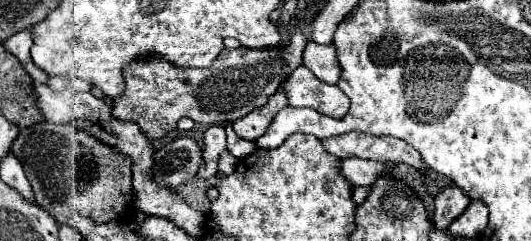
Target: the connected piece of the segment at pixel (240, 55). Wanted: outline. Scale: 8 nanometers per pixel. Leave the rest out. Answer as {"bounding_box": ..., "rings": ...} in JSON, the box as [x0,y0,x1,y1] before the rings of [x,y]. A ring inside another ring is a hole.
{"bounding_box":[113,33,307,139],"rings":[[[297,33],[289,45],[277,49],[223,49],[211,69],[177,69],[159,59],[135,61],[125,69],[127,89],[121,97],[113,99],[113,115],[123,121],[135,121],[151,139],[161,139],[165,133],[177,129],[181,117],[191,117],[203,125],[235,121],[265,105],[281,81],[303,63],[307,41],[305,35]]]}

